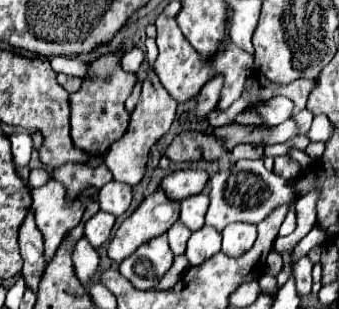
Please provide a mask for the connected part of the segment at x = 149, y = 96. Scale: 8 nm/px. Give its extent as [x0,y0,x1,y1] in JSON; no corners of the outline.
[103,69,177,185]

